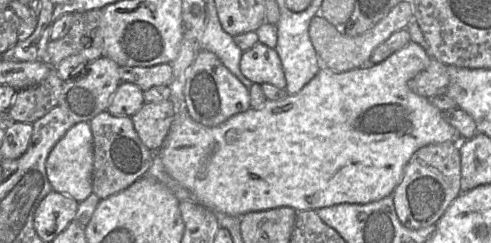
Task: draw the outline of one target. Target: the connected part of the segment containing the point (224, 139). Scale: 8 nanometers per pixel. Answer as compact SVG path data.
M185 30L179 53L175 60L170 63L173 69L173 75L169 84L171 90L170 100L174 108L173 121L162 146L157 152L154 152L154 154L161 160L165 171L185 187L197 203L213 212L241 217L249 212L264 211L279 207L291 207L295 211L300 212L305 210L317 211L320 208L341 203L367 204L375 202L393 194L395 188L402 180L406 164L418 149L430 144L443 142L459 143L461 140L467 140L462 139L457 130L444 120L442 111L433 106L428 98L419 96L408 88L408 81L426 69L431 61L430 56L423 47L413 41L408 42L402 49L370 68L357 68L343 73L336 73L322 66L316 76L297 94L287 95L280 100L266 100L260 109L249 108L245 112L231 116L225 122L215 127L207 127L194 121L188 113L185 101L184 86L186 83L186 73L199 50L195 39L188 38Z

